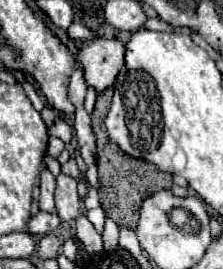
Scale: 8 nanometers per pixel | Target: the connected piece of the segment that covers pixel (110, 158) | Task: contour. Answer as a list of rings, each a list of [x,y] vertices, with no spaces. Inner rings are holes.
[[[103,90],[97,96],[95,102],[95,110],[93,110],[93,132],[97,138],[97,168],[99,168],[99,200],[103,204],[103,210],[107,212],[107,216],[111,216],[117,224],[125,224],[129,228],[135,228],[135,222],[139,218],[139,204],[145,196],[161,190],[161,188],[171,188],[173,186],[173,178],[171,174],[165,174],[161,170],[157,170],[157,166],[153,166],[151,162],[145,162],[141,158],[129,158],[129,154],[125,154],[123,150],[117,150],[117,146],[113,146],[113,142],[109,142],[109,136],[105,134],[105,114],[109,112],[111,106],[111,96],[113,90]]]

